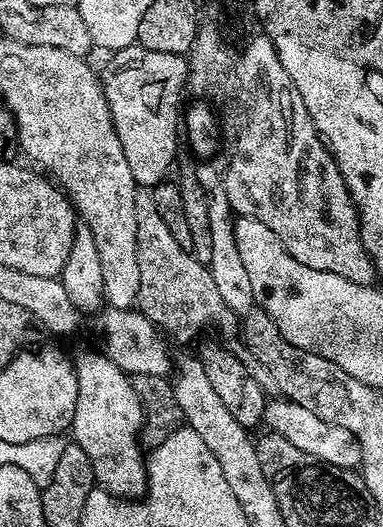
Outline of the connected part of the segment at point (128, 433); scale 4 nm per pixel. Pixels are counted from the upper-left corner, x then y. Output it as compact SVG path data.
M98 350L76 356L74 373L78 379L78 393L72 440L84 450L84 454L88 454L97 487L131 502L145 497L148 492L148 460L144 452L142 456L143 441L140 439L144 432L144 400L139 389L138 392L134 389L135 381Z

